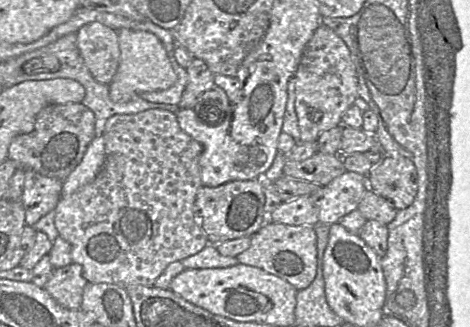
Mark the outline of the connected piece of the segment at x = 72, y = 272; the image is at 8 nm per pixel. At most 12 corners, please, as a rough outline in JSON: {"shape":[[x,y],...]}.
{"shape":[[82,266],[54,269],[43,288],[62,307],[81,309]]}

